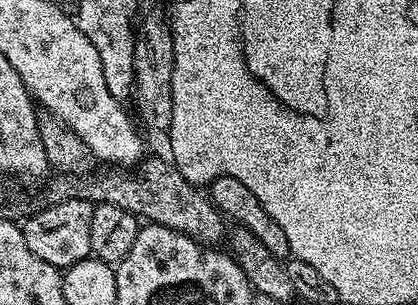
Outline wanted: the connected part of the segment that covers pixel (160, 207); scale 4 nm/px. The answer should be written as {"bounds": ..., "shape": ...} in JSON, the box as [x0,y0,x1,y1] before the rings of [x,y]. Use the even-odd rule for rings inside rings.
{"bounds":[85,156,229,247],"shape":[[[148,156],[142,162],[143,177],[130,181],[126,172],[115,171],[112,177],[99,177],[85,190],[86,196],[95,203],[116,205],[128,209],[130,213],[142,215],[148,222],[156,225],[167,225],[179,233],[189,235],[193,240],[204,247],[215,247],[219,240],[226,238],[229,225],[219,208],[211,201],[206,192],[202,193],[199,185],[189,183],[181,171],[172,167],[166,160],[158,161],[157,158]]]}

